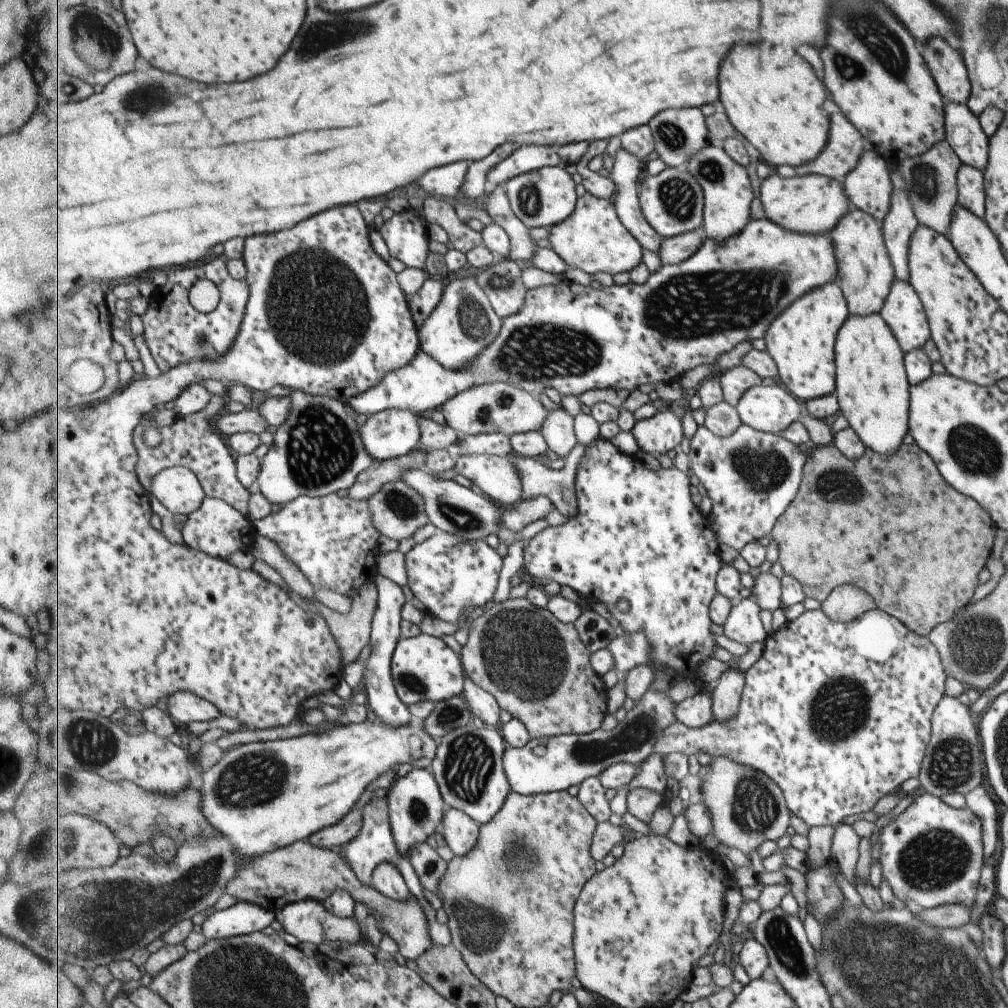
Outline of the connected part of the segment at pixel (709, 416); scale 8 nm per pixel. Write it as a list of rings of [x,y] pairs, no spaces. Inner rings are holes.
[[[723,400],[705,410],[705,426],[720,437],[730,437],[743,424],[736,406]]]

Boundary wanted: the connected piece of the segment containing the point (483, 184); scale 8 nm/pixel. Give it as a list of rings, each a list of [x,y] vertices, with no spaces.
[[[507,144],[507,146],[501,146],[499,150],[495,150],[495,154],[487,156],[483,162],[475,162],[471,168],[469,168],[466,181],[463,185],[466,198],[474,200],[483,196],[485,192],[490,191],[488,177],[490,172],[497,166],[501,165],[503,160],[507,160],[511,154],[515,152],[515,146],[513,144]]]

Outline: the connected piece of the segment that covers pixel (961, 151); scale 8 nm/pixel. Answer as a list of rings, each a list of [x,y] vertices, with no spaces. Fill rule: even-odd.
[[[945,100],[944,104],[944,139],[963,165],[975,167],[982,171],[988,157],[988,138],[981,130],[978,117],[968,108],[966,103]]]

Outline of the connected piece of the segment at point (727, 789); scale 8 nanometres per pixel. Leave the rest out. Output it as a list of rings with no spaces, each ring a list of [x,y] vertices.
[[[713,757],[711,765],[699,775],[703,777],[703,801],[714,820],[712,832],[702,843],[705,848],[715,849],[719,844],[725,844],[742,852],[750,852],[767,840],[776,841],[787,834],[792,810],[781,787],[764,772],[725,757]]]

